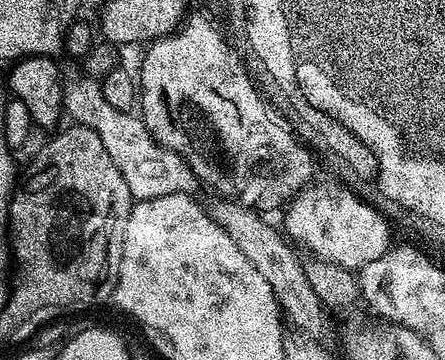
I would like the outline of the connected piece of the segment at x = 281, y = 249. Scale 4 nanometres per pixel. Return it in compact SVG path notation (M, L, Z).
M217 199L213 206L208 206L207 212L215 223L219 223L219 227L223 227L223 231L227 231L227 235L231 235L231 239L235 239L235 247L239 247L239 251L243 251L243 255L251 259L255 271L259 271L259 275L263 275L263 279L271 283L271 291L275 291L277 306L281 308L284 320L288 324L290 321L297 328L294 330L298 334L324 342L329 333L330 314L308 283L305 265L297 258L298 250L261 218L264 216L258 215L239 201Z

